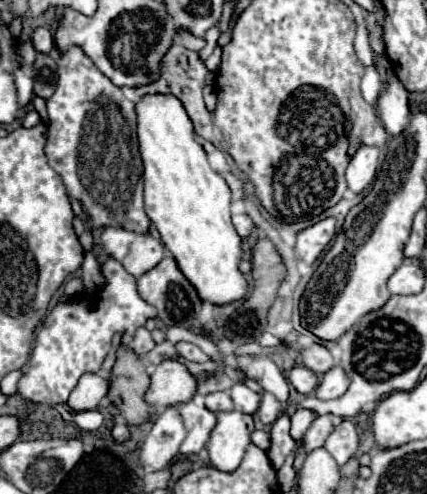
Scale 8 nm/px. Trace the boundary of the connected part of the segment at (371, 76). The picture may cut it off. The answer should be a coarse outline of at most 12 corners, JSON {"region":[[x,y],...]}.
{"region":[[366,68],[362,96],[368,104],[378,100],[382,80],[376,68]]}

